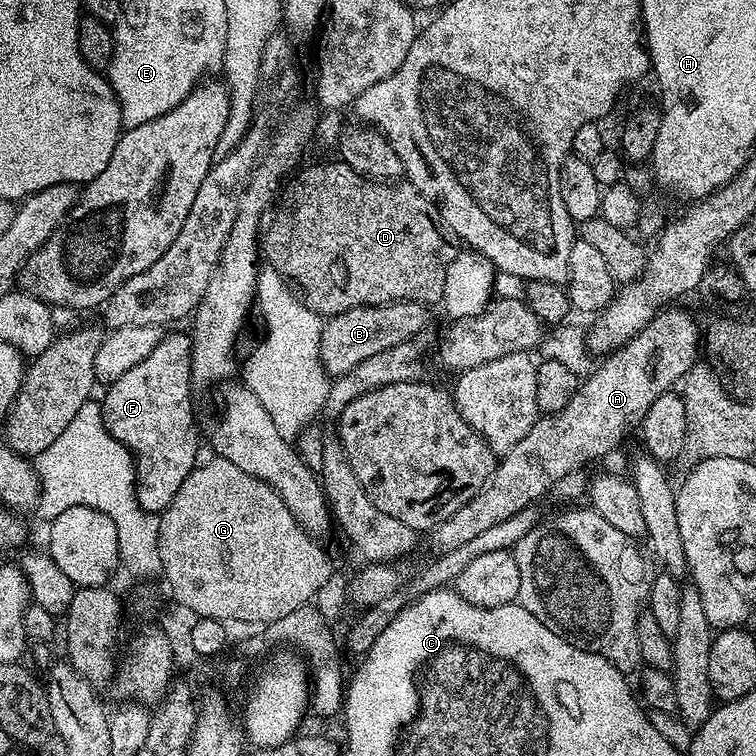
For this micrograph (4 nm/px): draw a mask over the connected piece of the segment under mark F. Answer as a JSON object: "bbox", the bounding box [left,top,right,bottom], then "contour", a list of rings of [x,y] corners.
{"bbox":[102,331,197,514],"contour":[[[186,331],[172,332],[161,335],[158,346],[154,346],[154,350],[150,350],[150,354],[146,358],[142,358],[142,362],[138,362],[138,366],[130,366],[130,370],[126,370],[126,374],[122,374],[122,378],[118,378],[113,384],[107,385],[103,389],[104,400],[102,399],[102,411],[104,413],[104,425],[106,430],[118,442],[122,442],[132,453],[136,462],[136,501],[140,507],[145,508],[147,512],[155,512],[157,514],[166,510],[166,506],[170,506],[170,502],[174,498],[174,494],[178,494],[178,486],[182,486],[182,482],[186,482],[186,478],[192,473],[192,469],[197,467],[196,460],[196,420],[192,417],[192,387],[194,381],[192,379],[192,337]]]}

